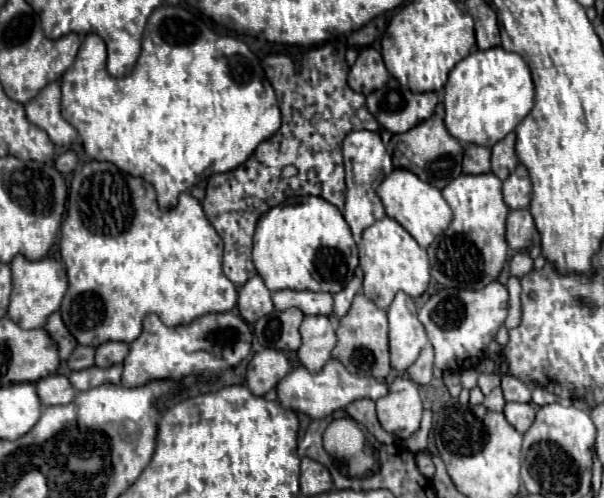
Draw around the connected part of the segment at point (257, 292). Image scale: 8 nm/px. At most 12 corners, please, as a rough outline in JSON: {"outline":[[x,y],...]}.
{"outline":[[255,275],[239,289],[239,313],[255,323],[273,311],[271,291]]}

